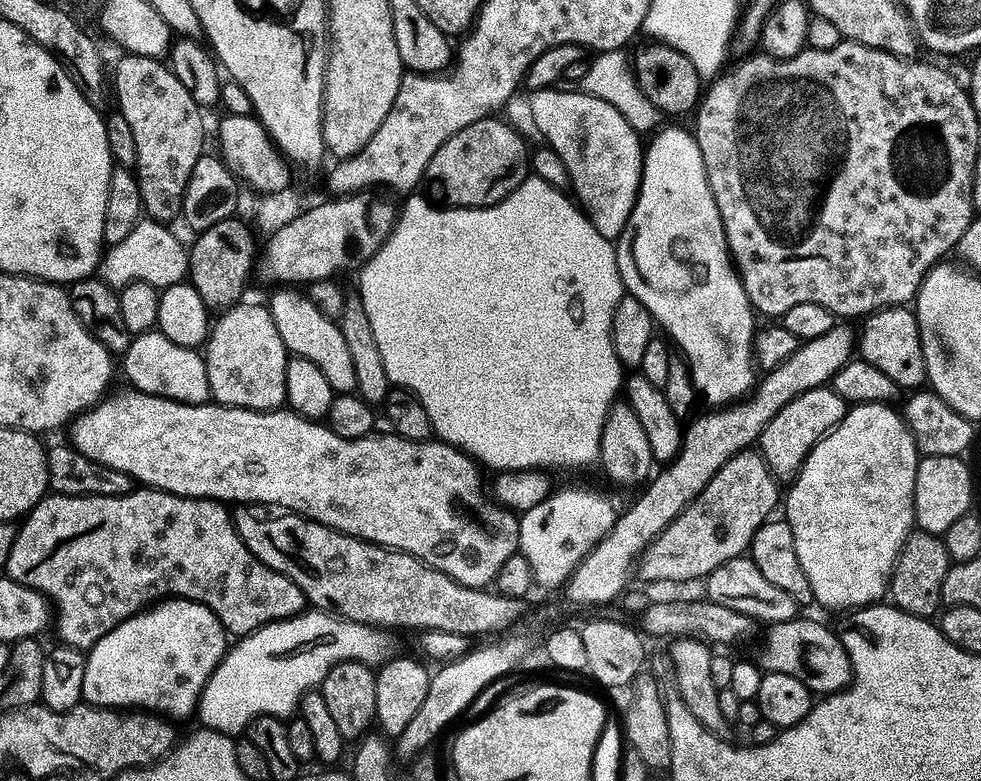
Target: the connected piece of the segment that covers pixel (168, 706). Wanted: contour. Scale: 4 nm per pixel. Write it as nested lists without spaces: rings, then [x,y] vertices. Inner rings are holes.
[[[165,599],[143,612],[139,612],[136,616],[132,616],[126,622],[122,622],[122,626],[118,626],[110,634],[106,634],[106,638],[102,638],[102,642],[98,642],[90,649],[87,653],[88,665],[86,666],[86,682],[84,683],[84,700],[94,708],[143,710],[153,714],[163,714],[173,722],[181,722],[180,720],[186,719],[187,716],[195,717],[200,706],[200,699],[204,693],[204,687],[210,682],[217,666],[221,664],[230,651],[228,640],[230,641],[230,636],[229,633],[224,631],[222,622],[206,606],[195,604],[189,600]]]

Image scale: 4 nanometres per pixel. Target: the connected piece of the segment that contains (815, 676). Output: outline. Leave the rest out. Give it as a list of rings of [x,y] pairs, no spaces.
[[[797,618],[785,624],[774,624],[767,629],[768,640],[764,644],[762,668],[765,673],[777,672],[798,678],[816,696],[836,695],[851,687],[855,676],[849,652],[843,639],[824,624],[814,620]]]

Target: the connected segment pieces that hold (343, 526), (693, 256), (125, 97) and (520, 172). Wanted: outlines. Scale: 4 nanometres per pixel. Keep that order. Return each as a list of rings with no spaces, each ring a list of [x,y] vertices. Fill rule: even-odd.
[[[127,390],[120,392],[117,396],[109,398],[105,404],[97,406],[93,412],[88,412],[72,428],[72,444],[79,455],[91,462],[87,472],[87,490],[91,495],[99,495],[100,468],[113,468],[132,480],[137,480],[137,485],[147,486],[149,489],[158,492],[169,492],[175,496],[188,496],[192,500],[215,500],[227,502],[236,506],[256,506],[252,504],[273,504],[276,510],[287,510],[289,513],[304,516],[307,520],[316,520],[327,528],[336,532],[345,532],[348,536],[356,536],[359,540],[366,540],[370,544],[379,544],[382,548],[390,548],[394,552],[405,552],[411,556],[417,556],[425,562],[436,562],[440,556],[440,548],[457,548],[465,552],[464,558],[467,562],[463,568],[460,564],[447,565],[448,575],[453,576],[460,584],[468,588],[479,588],[481,590],[491,587],[497,577],[500,576],[502,566],[509,561],[510,557],[517,555],[519,551],[520,520],[512,512],[499,508],[496,504],[484,504],[484,480],[480,477],[481,465],[477,464],[472,457],[443,442],[425,442],[419,444],[413,440],[406,440],[399,434],[393,436],[380,436],[373,434],[361,440],[347,440],[332,431],[331,427],[315,420],[307,420],[291,410],[277,410],[274,412],[251,412],[245,408],[226,408],[222,404],[209,402],[206,404],[180,404],[177,400],[167,400],[161,396],[151,396],[145,392]]]
[[[661,127],[659,131],[651,137],[650,143],[647,145],[644,153],[644,177],[640,183],[640,197],[636,203],[634,214],[630,218],[628,228],[620,236],[618,243],[615,245],[616,261],[618,262],[618,270],[620,277],[624,283],[624,291],[627,295],[638,298],[638,302],[642,302],[642,306],[646,306],[646,310],[650,310],[650,314],[655,318],[657,325],[669,336],[667,339],[673,345],[677,344],[679,355],[683,356],[688,368],[692,371],[692,381],[696,387],[699,399],[709,404],[708,408],[712,410],[726,409],[729,406],[741,403],[745,398],[753,395],[754,389],[758,384],[757,358],[754,355],[756,351],[756,340],[758,335],[758,327],[756,328],[757,313],[754,311],[750,298],[746,294],[744,284],[740,280],[739,271],[732,259],[732,251],[728,249],[728,239],[726,238],[726,230],[722,222],[722,214],[716,205],[716,199],[712,193],[712,187],[708,181],[708,171],[706,170],[706,162],[702,158],[702,150],[698,146],[695,135],[691,131],[688,132],[684,128],[667,128]]]
[[[121,56],[116,64],[116,76],[114,72],[114,100],[120,103],[120,112],[132,135],[131,147],[136,154],[134,172],[140,181],[144,211],[154,220],[179,221],[190,174],[194,174],[194,166],[206,155],[205,113],[163,59]]]
[[[495,119],[466,126],[434,154],[426,177],[429,197],[437,196],[432,198],[449,208],[492,208],[524,185],[530,176],[530,149],[510,125]]]

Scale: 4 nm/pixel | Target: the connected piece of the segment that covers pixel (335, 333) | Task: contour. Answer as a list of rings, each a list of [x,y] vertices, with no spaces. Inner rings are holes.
[[[280,290],[270,301],[272,317],[278,326],[278,334],[282,334],[282,342],[293,357],[314,362],[322,374],[326,374],[326,382],[337,394],[352,394],[357,391],[353,355],[346,344],[340,324],[331,320],[322,310],[316,308],[311,295],[300,290]]]

